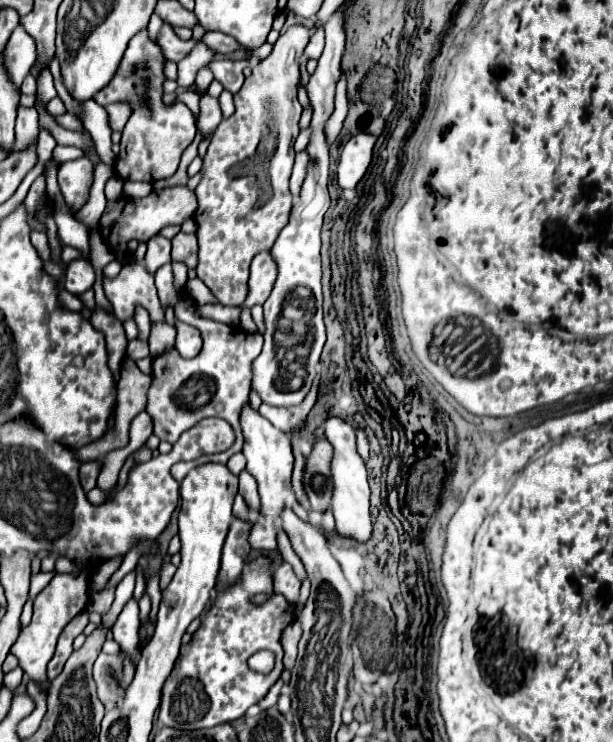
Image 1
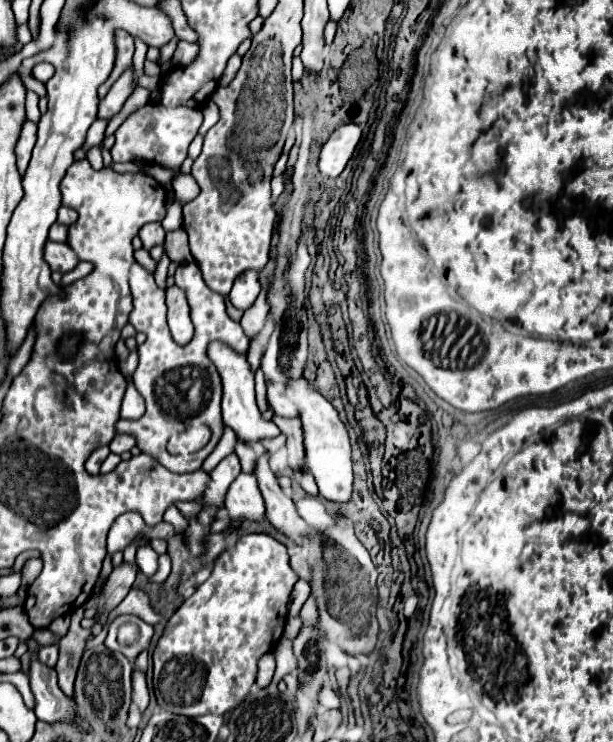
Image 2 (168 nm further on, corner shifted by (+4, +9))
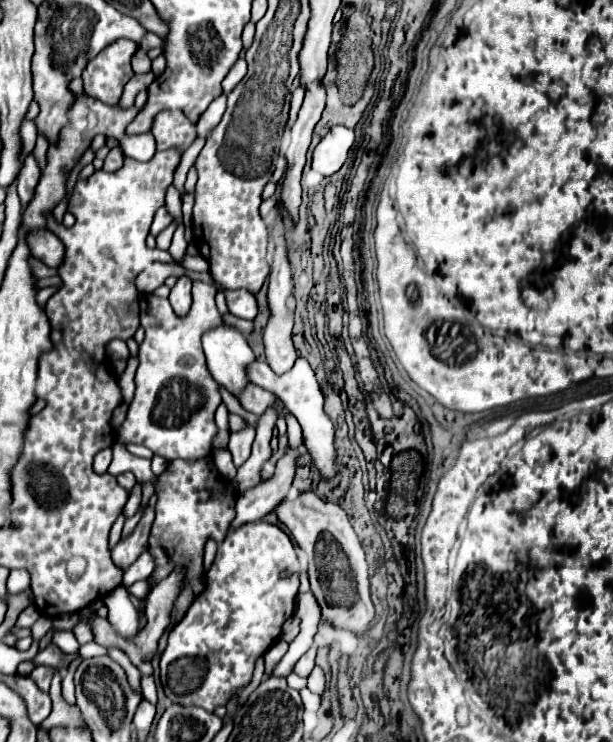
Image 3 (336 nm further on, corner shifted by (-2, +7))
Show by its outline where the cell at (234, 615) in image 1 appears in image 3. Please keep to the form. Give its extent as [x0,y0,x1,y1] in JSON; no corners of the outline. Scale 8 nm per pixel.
[160,521,300,711]

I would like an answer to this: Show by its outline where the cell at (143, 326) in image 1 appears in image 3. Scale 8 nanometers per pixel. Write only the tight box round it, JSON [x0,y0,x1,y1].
[118,357,136,403]

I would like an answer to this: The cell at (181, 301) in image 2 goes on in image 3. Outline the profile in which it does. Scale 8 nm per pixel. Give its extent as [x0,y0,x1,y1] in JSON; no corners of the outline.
[170,277,192,317]

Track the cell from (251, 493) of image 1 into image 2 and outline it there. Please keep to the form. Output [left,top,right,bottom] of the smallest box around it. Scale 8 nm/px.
[236,439,256,473]

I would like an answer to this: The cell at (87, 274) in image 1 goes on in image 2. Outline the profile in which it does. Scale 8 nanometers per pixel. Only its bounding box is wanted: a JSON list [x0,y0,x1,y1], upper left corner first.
[44,241,78,273]

